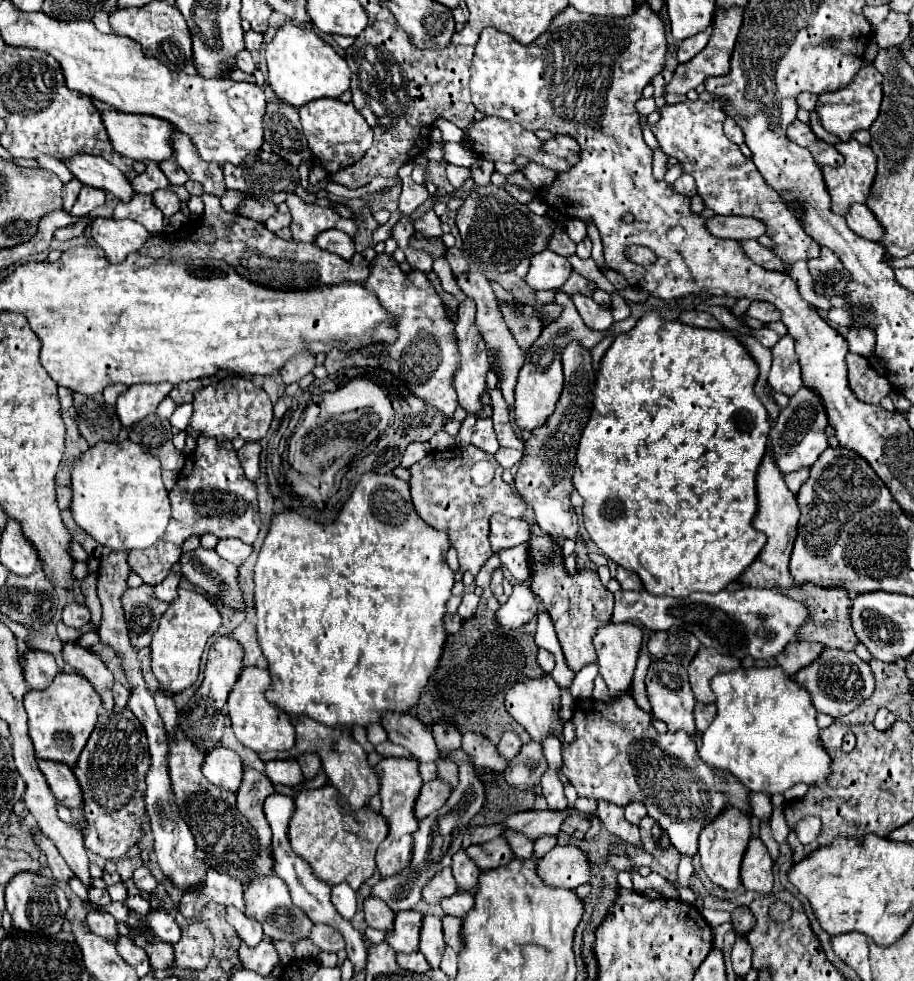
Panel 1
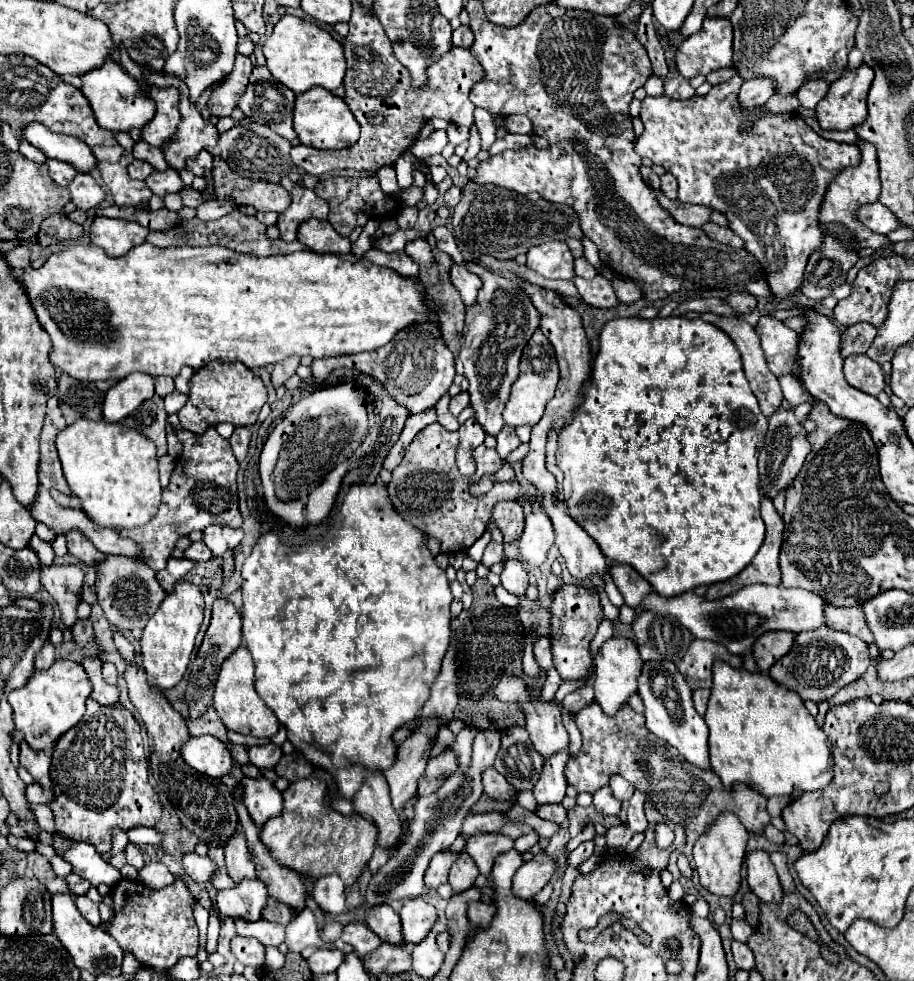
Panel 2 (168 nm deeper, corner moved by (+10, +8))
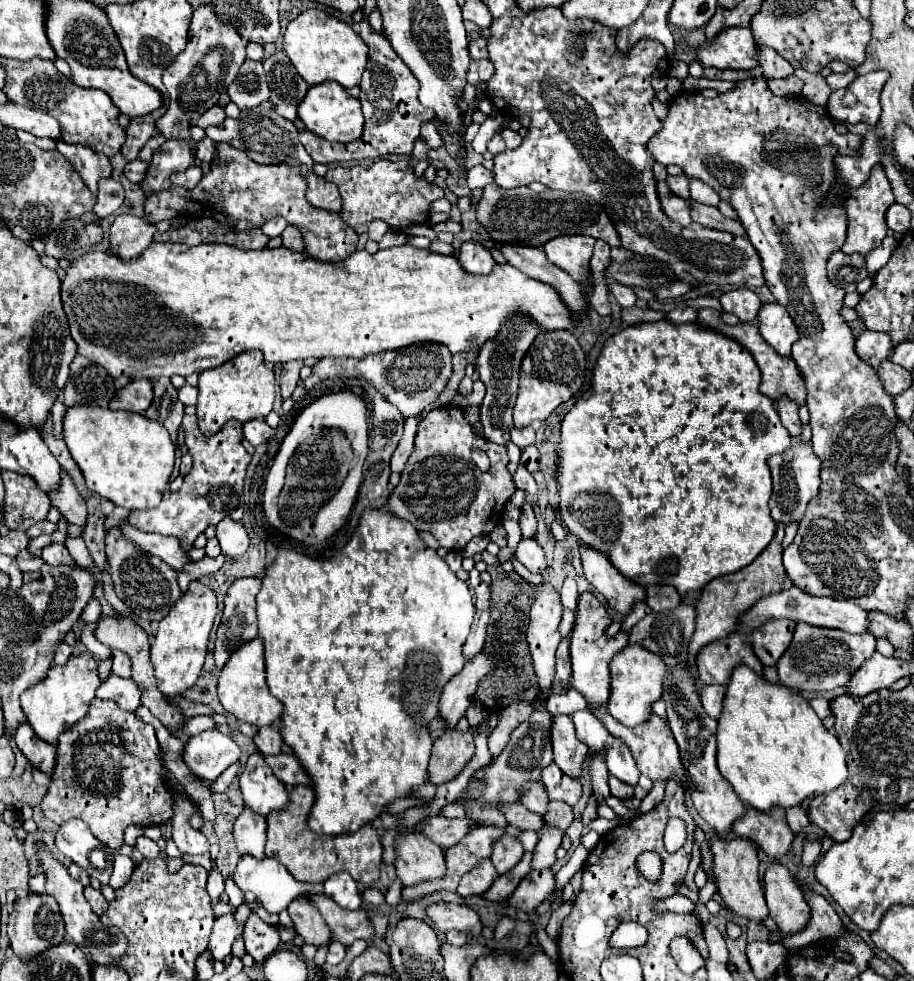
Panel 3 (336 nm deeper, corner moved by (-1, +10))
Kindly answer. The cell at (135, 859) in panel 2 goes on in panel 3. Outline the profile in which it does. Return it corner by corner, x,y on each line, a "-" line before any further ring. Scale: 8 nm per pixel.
139,836
135,848
137,848
145,858
157,858
157,856
159,856
159,846
157,846
151,838
147,838
147,836

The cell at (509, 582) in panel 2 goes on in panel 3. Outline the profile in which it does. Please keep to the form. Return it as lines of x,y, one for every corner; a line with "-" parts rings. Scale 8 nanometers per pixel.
529,538
529,540
521,540
519,546
517,546
517,560
533,574
541,574
545,568
547,568
547,562
545,562
545,554
541,550
541,546

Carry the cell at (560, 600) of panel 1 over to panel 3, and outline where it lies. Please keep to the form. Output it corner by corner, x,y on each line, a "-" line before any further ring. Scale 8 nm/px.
583,592
579,602
577,602
577,616
575,616
575,624
571,630
571,688
579,690
585,700
589,702
589,706
603,706
607,704
609,698
609,662
613,658
613,654
617,654
623,646
627,646
629,642
629,632
621,630
615,636
607,634
609,624
613,622
611,612
591,594
591,592

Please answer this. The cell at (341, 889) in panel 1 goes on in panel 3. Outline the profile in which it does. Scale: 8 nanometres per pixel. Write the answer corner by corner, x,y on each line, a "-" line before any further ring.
337,872
323,882
325,896
333,898
341,908
357,910
361,906
361,892
357,882
347,872

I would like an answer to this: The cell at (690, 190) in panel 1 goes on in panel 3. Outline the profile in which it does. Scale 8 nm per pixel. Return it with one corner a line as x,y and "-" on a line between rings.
679,174
679,176
667,176
667,186
671,188
673,194
677,194
679,198
687,200
689,198
689,178
685,174

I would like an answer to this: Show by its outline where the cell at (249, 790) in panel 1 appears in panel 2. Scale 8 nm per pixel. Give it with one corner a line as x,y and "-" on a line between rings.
234,800
236,804
236,812
238,812
238,820
240,826
246,834
248,840
248,850
254,856
256,862
256,874
262,882
266,882
270,896
274,900
280,900
282,904
288,904
288,908
296,908
296,912
306,908
306,886
302,882
302,876
280,866
270,854
268,848
260,842
258,836
258,828
256,824
248,818
248,812
242,804
242,800

